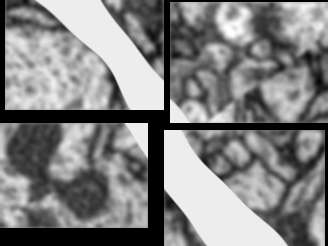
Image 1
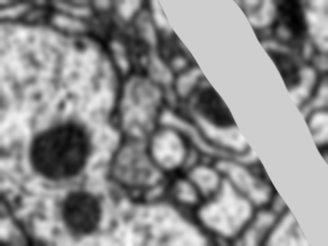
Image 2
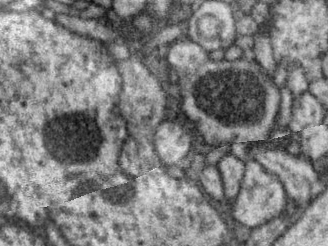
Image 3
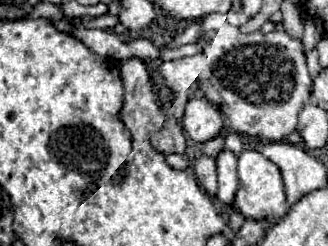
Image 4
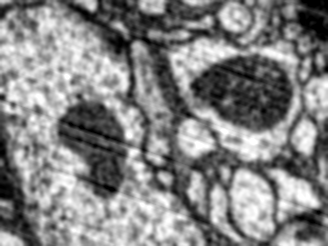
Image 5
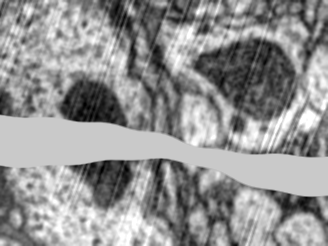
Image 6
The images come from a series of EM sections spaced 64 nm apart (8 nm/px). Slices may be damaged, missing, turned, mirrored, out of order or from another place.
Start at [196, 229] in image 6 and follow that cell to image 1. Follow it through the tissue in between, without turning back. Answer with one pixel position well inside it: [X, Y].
[220, 166]

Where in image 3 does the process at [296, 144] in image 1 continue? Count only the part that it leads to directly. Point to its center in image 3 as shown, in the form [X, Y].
[317, 137]

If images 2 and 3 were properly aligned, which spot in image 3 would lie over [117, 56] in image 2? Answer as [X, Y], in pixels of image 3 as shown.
[115, 52]

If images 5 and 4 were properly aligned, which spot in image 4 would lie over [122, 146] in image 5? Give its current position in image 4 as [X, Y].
[111, 163]

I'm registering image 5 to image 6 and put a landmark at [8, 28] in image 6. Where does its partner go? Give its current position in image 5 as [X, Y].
[8, 40]

